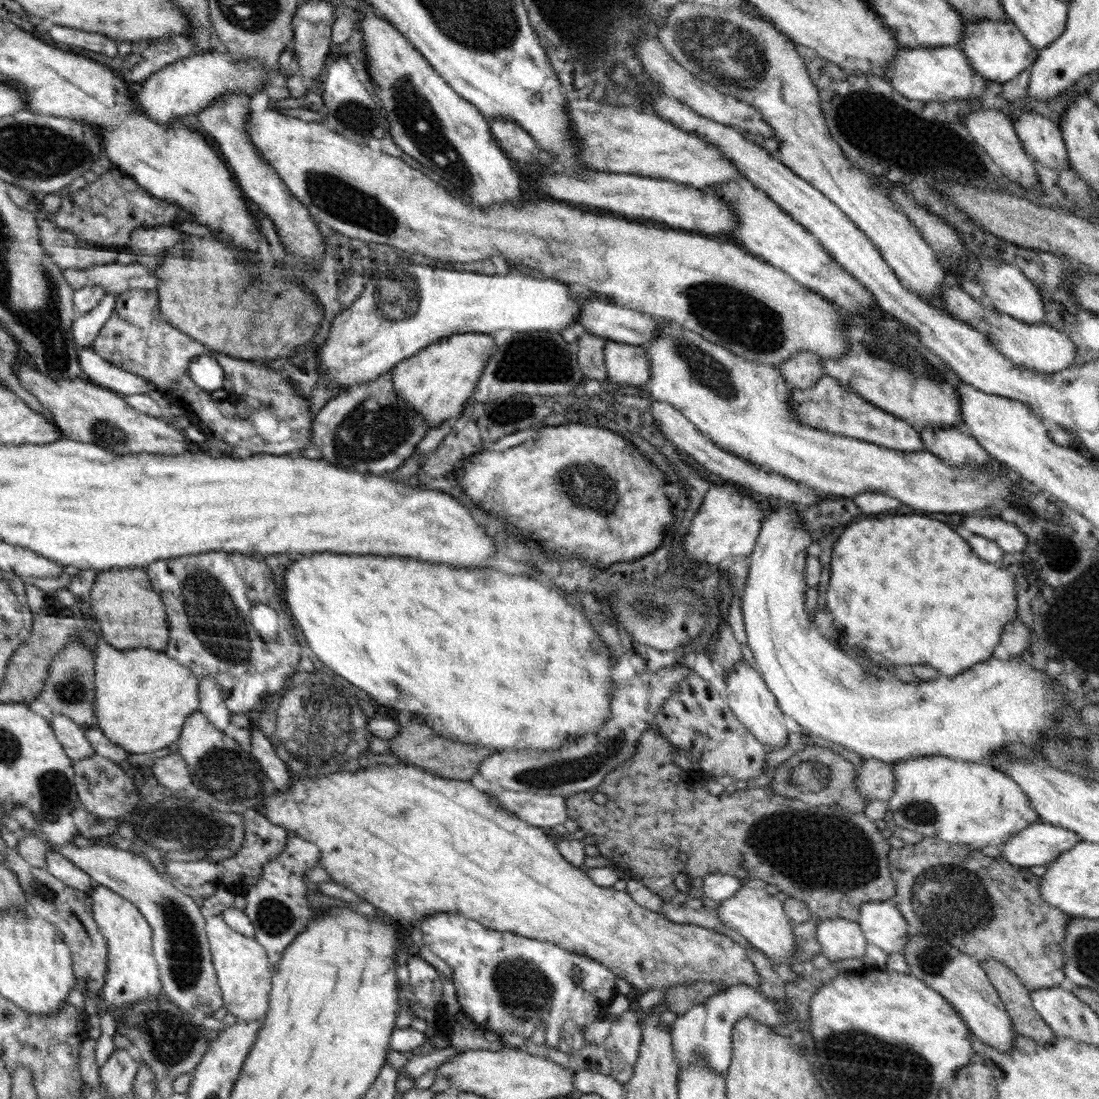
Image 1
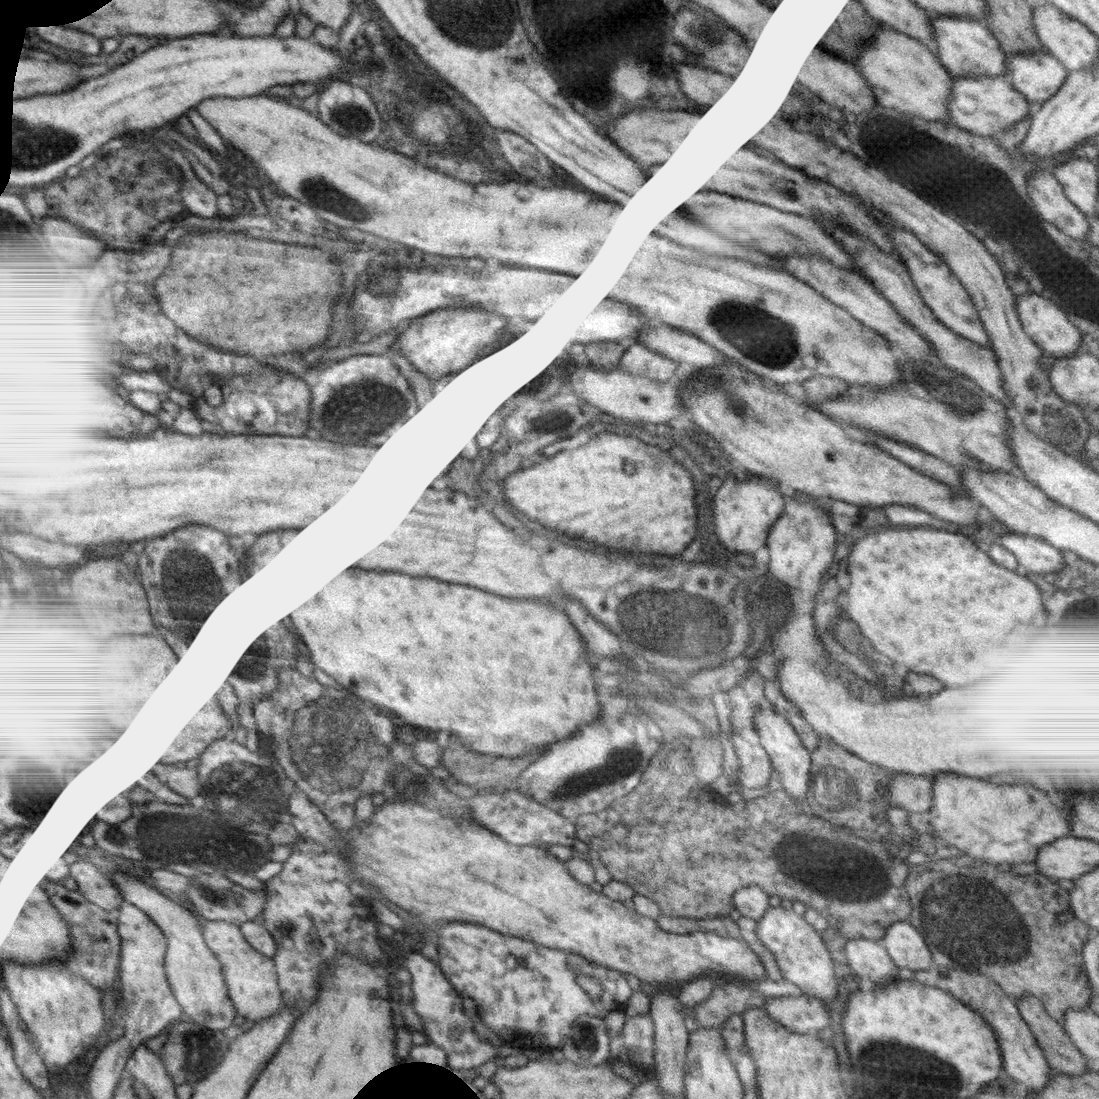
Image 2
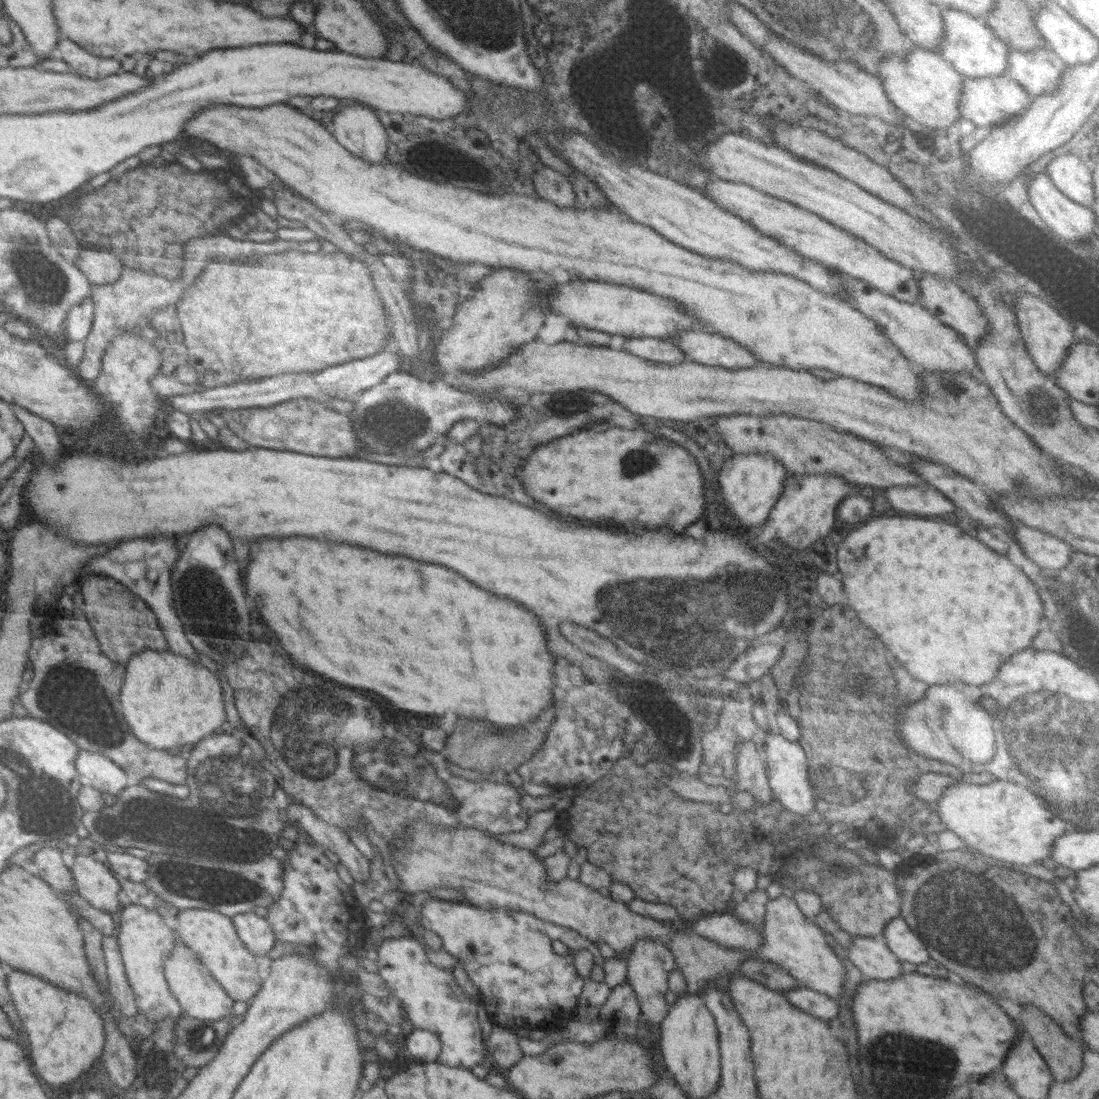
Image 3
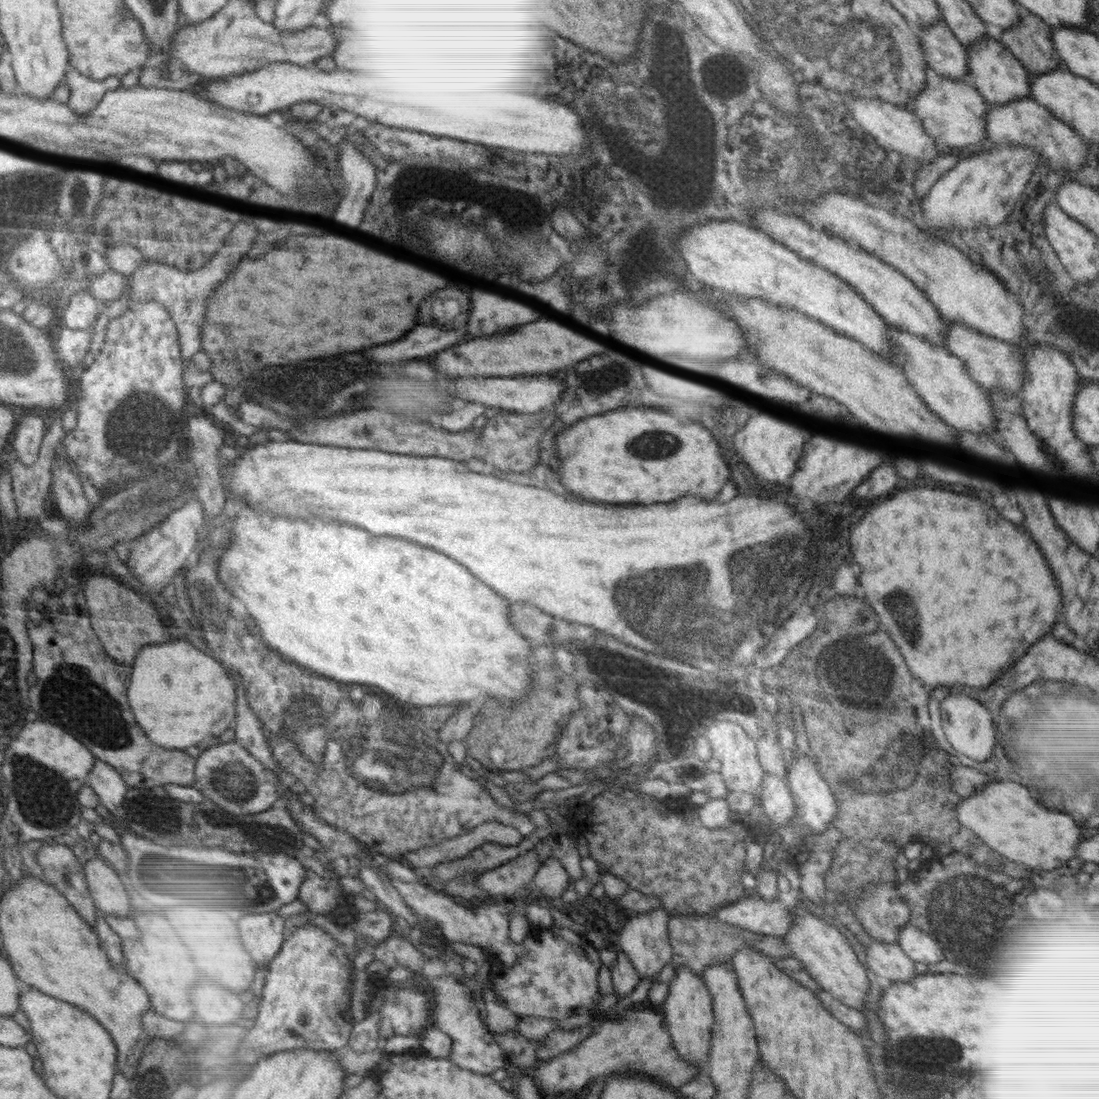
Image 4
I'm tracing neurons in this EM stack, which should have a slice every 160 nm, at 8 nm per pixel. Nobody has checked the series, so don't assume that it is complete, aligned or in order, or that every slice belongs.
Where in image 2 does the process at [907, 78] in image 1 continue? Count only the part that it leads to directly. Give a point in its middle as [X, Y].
[986, 105]

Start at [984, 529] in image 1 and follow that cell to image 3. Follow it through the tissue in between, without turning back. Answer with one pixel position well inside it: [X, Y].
[1047, 552]

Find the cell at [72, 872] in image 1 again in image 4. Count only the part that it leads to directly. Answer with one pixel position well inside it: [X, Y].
[104, 884]

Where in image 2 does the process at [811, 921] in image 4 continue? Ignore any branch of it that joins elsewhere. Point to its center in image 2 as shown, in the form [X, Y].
[801, 957]

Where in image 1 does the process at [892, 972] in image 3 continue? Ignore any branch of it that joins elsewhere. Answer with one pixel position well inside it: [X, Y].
[841, 940]

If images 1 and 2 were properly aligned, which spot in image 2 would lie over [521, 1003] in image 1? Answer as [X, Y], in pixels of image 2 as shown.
[537, 1018]

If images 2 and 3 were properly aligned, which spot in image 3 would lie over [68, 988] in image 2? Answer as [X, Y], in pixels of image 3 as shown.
[59, 980]

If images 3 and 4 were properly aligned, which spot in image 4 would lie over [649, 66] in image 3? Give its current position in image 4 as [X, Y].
[646, 74]

